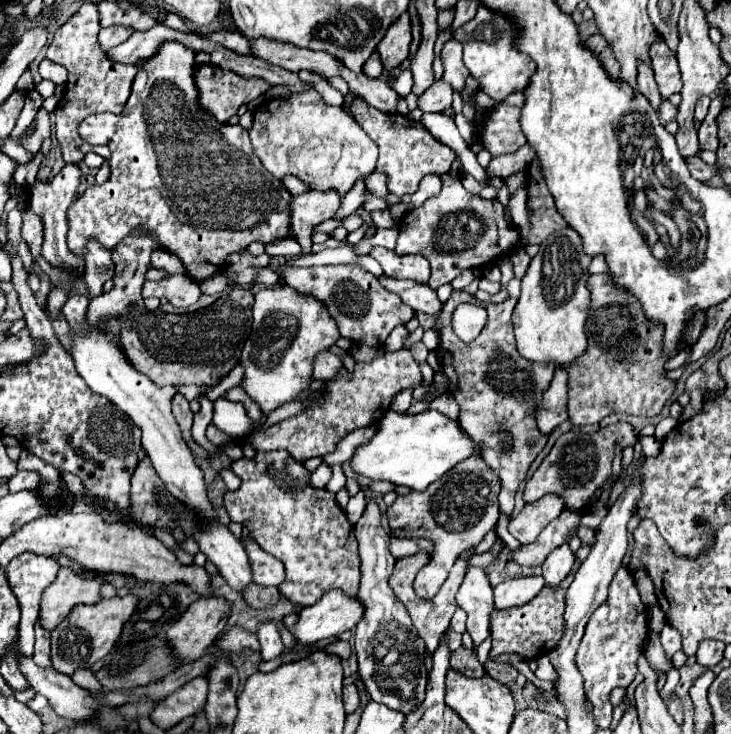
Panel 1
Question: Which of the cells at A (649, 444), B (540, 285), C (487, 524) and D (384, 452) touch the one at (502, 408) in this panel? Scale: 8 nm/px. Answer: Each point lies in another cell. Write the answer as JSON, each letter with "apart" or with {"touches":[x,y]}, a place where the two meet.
{"A":"apart","B":{"touches":[516,345]},"C":{"touches":[499,481]},"D":{"touches":[470,437]}}

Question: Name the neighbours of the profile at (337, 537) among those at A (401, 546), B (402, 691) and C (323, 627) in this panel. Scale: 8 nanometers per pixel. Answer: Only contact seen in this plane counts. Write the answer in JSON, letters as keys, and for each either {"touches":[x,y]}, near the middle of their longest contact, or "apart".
{"A":"apart","B":{"touches":[358,558]},"C":{"touches":[326,593]}}

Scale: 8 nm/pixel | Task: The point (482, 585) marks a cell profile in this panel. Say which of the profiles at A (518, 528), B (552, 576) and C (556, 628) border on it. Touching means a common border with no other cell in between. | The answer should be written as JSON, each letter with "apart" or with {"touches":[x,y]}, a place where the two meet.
{"A":"apart","B":"apart","C":{"touches":[489,622]}}

